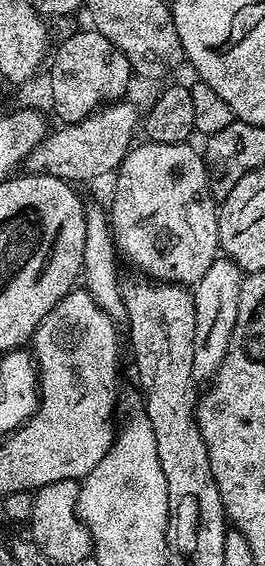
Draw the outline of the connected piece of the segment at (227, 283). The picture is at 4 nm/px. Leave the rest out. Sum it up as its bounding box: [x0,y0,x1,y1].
[191,257,242,381]

